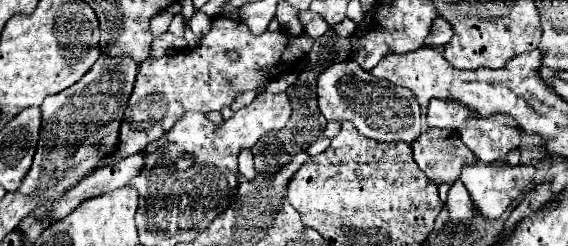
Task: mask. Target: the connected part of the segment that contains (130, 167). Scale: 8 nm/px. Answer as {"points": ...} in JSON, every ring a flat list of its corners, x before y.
{"points":[[136,153,112,167,102,167,100,171,94,171,78,185,74,185,68,193,64,193,64,199,60,199,60,207,56,207,56,219,62,219,64,215,72,213,86,199,124,187,132,177,136,177,142,171,142,165,144,153]]}

